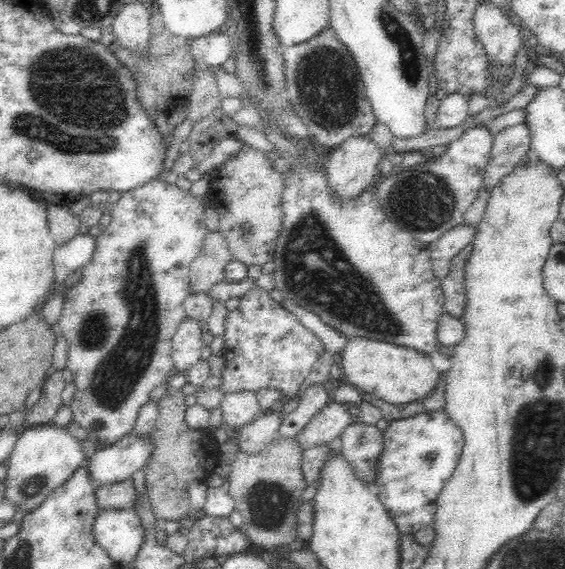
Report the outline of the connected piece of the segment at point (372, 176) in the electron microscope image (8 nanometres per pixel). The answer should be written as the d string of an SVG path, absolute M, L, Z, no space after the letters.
M355 134L345 138L335 149L326 153L325 166L328 185L334 196L338 198L355 198L357 194L373 189L373 184L379 177L380 163L386 151L379 147L368 134Z

